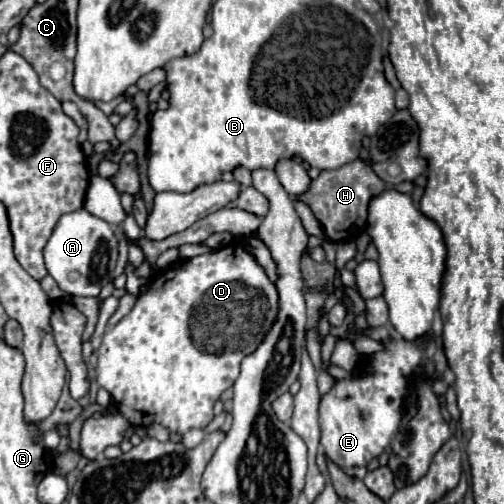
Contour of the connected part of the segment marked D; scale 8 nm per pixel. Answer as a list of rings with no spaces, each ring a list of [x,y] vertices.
[[[235,241],[235,243],[229,243],[229,245],[221,247],[221,249],[215,249],[215,251],[197,255],[197,257],[191,257],[187,261],[181,261],[177,265],[171,265],[171,267],[159,271],[153,279],[149,279],[147,291],[137,297],[137,303],[131,309],[131,313],[125,315],[109,333],[103,335],[101,345],[95,351],[97,353],[97,385],[111,393],[113,405],[117,407],[117,411],[123,417],[127,417],[127,421],[131,421],[133,427],[149,427],[149,425],[159,423],[165,429],[169,429],[171,441],[181,443],[183,435],[187,431],[191,431],[191,429],[205,429],[213,421],[213,417],[215,417],[213,415],[215,403],[219,401],[219,397],[221,397],[221,393],[225,389],[233,387],[235,379],[239,377],[239,365],[241,365],[243,357],[247,357],[247,353],[253,353],[263,343],[263,337],[269,333],[271,325],[275,323],[277,313],[279,313],[279,293],[275,289],[275,283],[267,277],[265,269],[257,263],[253,253],[247,251],[245,243],[237,243]]]

